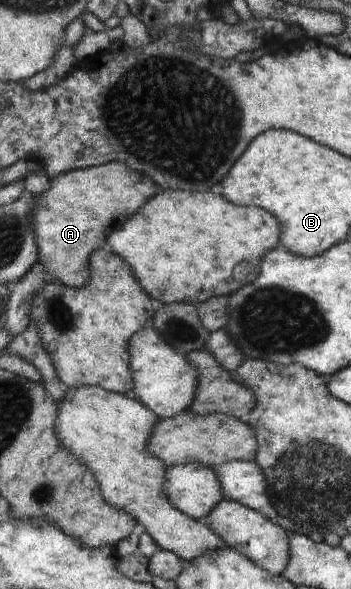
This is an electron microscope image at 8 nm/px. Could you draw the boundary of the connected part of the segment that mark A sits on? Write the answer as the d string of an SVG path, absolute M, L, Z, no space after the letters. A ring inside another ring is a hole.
M109 162L68 171L51 180L51 187L38 195L39 206L35 209L35 230L37 234L37 247L39 250L38 263L42 263L50 277L70 287L86 287L91 280L90 258L93 253L106 246L109 235L120 228L120 224L142 209L158 190L157 184L146 175L135 171L121 162Z

